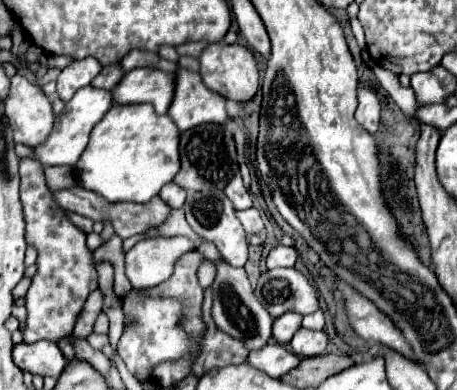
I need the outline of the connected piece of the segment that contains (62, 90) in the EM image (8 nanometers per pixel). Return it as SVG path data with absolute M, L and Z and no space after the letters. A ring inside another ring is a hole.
M83 58L71 62L67 68L61 70L57 78L57 94L63 102L69 102L69 98L83 86L91 84L91 80L99 74L101 64L95 58Z

